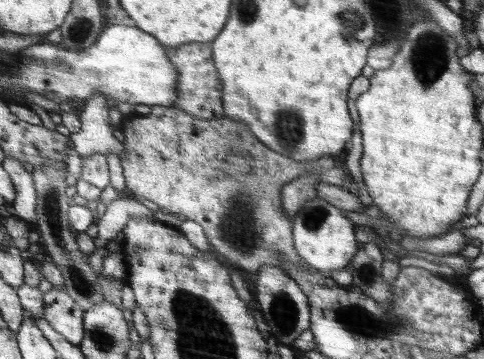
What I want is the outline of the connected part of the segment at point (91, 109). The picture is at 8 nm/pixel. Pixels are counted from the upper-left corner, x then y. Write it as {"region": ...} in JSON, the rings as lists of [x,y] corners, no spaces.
{"region":[[[102,93],[87,100],[85,110],[80,115],[84,123],[82,131],[71,135],[81,157],[96,153],[107,156],[114,153],[121,157],[122,153],[126,153],[124,140],[115,137],[116,127],[112,124],[111,105],[108,97]]]}

